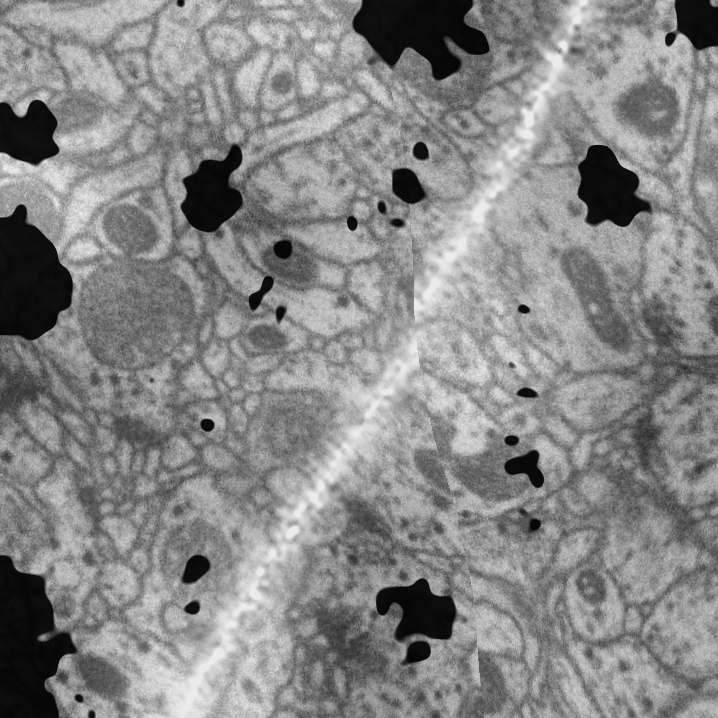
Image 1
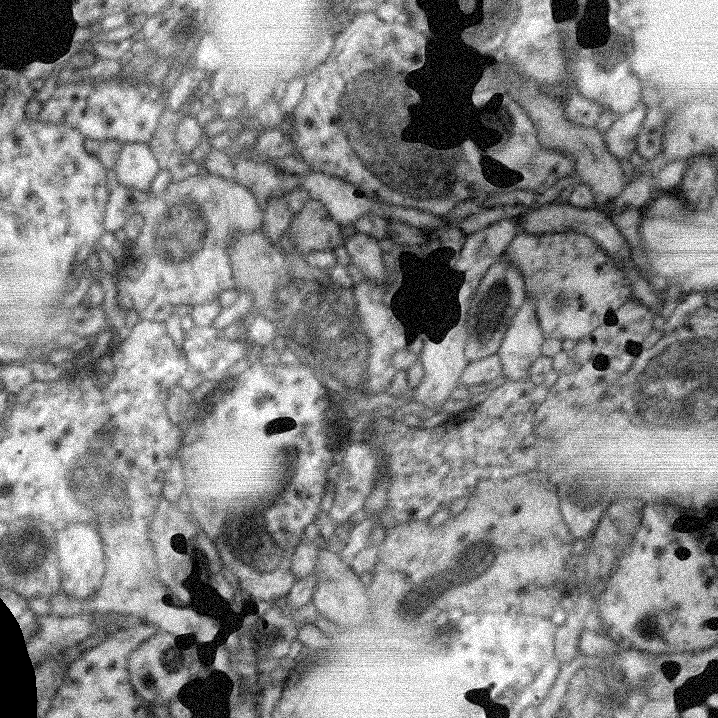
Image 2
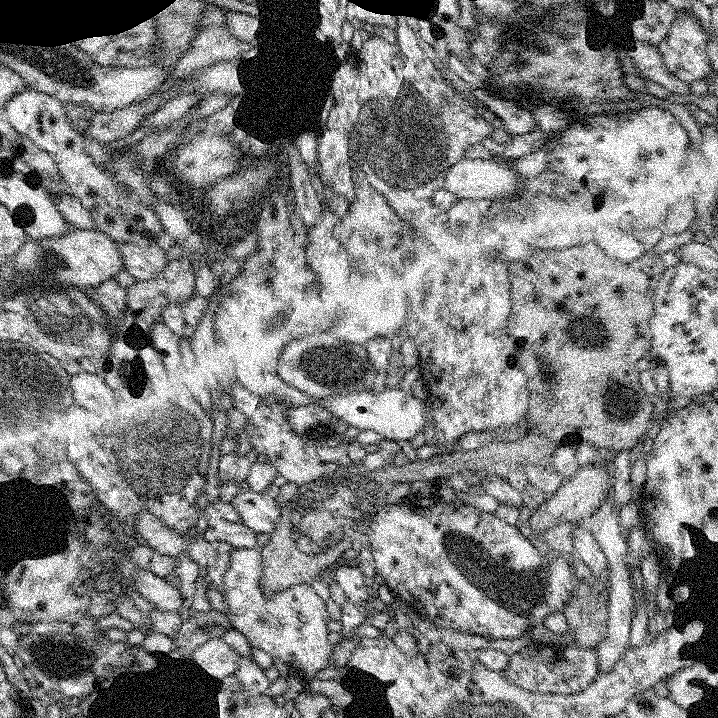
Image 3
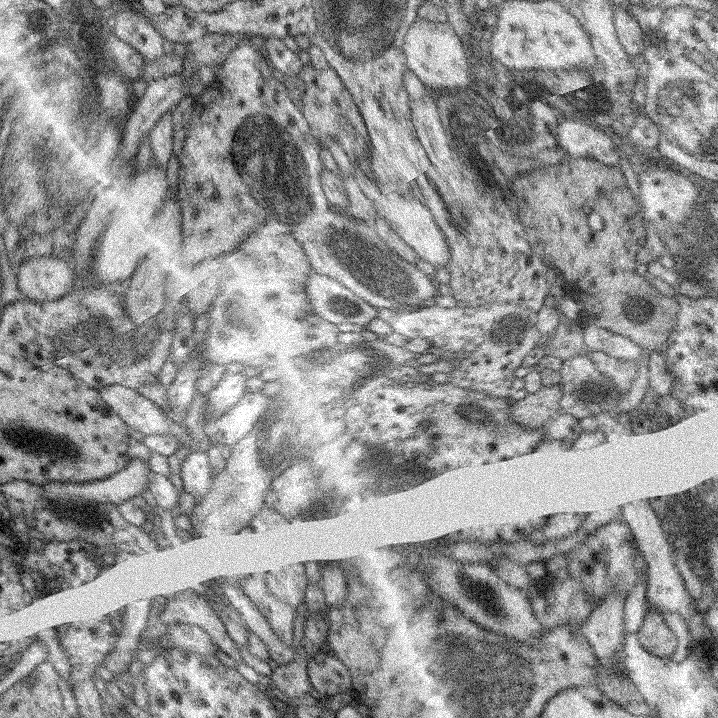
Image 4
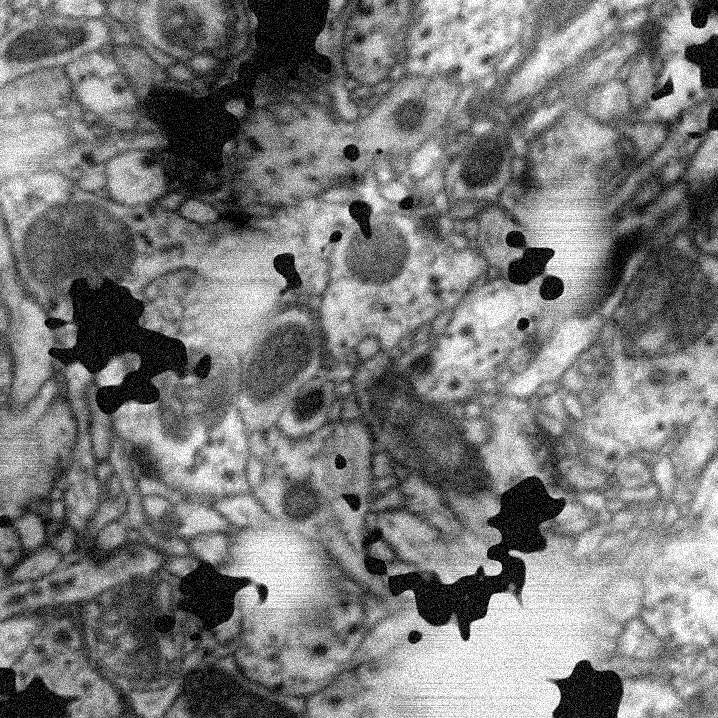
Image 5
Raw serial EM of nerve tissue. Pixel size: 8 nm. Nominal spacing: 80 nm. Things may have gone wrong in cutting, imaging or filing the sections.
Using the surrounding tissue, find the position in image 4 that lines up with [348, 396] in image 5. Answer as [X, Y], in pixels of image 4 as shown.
[357, 336]

